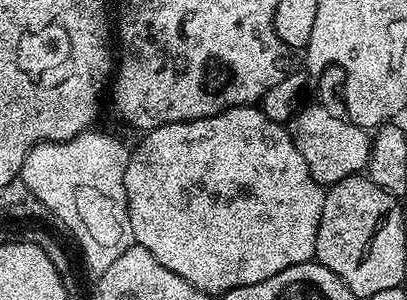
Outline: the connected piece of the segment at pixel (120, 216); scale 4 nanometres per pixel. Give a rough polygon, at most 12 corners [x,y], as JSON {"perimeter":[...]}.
{"perimeter":[[87,130],[37,144],[20,178],[100,274],[135,243],[131,154]]}

